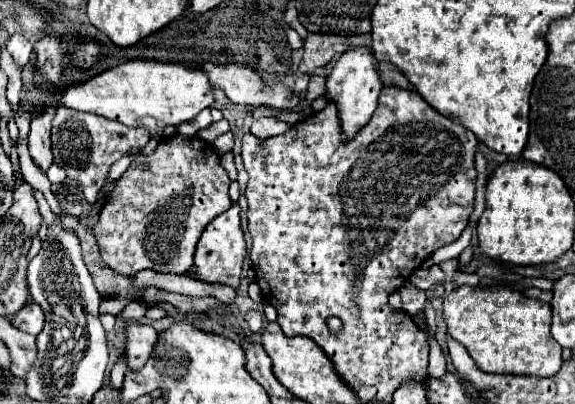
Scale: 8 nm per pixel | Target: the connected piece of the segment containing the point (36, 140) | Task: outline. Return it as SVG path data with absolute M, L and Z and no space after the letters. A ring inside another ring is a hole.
M54 107L44 109L42 113L38 113L32 123L30 123L30 137L28 137L28 145L30 145L30 157L32 161L40 167L42 173L48 171L48 167L52 165L52 149L50 149L50 123L52 123L52 115L56 113Z

